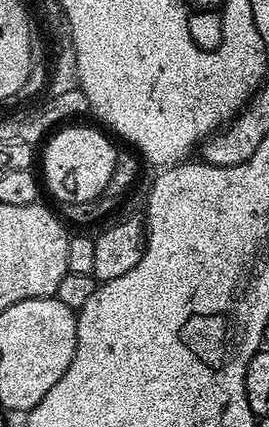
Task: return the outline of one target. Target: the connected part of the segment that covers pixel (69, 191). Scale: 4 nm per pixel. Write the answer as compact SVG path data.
M72 123L66 127L60 127L55 130L47 138L46 144L42 149L42 161L44 157L44 177L42 173L42 181L48 189L57 197L57 202L68 202L70 204L86 203L88 200L94 200L96 198L103 198L109 191L108 184L114 181L116 177L115 165L117 163L118 149L112 146L113 138L109 136L107 132L101 131L99 128L91 129L88 125L74 125L78 123Z

